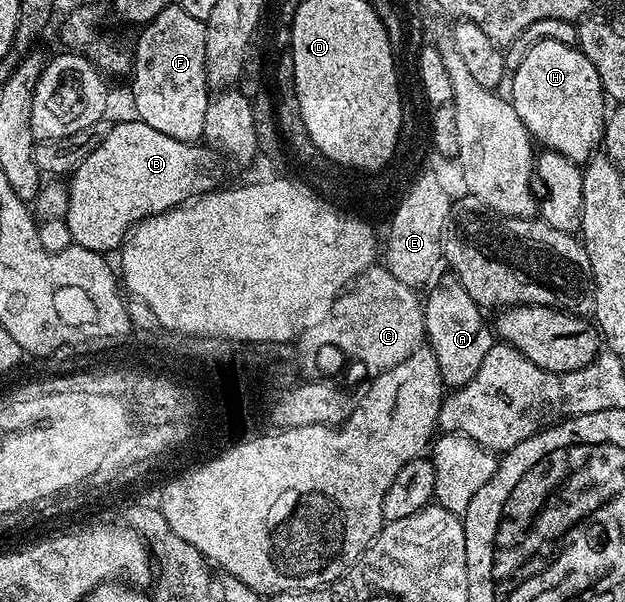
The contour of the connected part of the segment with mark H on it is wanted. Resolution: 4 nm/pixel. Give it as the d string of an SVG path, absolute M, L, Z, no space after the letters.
M544 41L543 43L535 43L535 47L531 47L531 51L527 51L527 55L523 55L523 59L519 63L519 67L512 70L511 79L513 77L513 94L511 100L515 107L515 115L519 115L519 119L523 119L523 123L527 127L530 137L534 142L540 143L545 149L553 149L559 155L563 155L567 159L578 163L588 162L589 158L598 152L599 146L602 144L605 136L605 118L607 116L607 98L605 96L605 88L601 85L599 79L599 71L595 71L595 67L591 67L591 59L587 59L587 55L583 55L576 45L568 45L567 43L555 43L554 41Z

